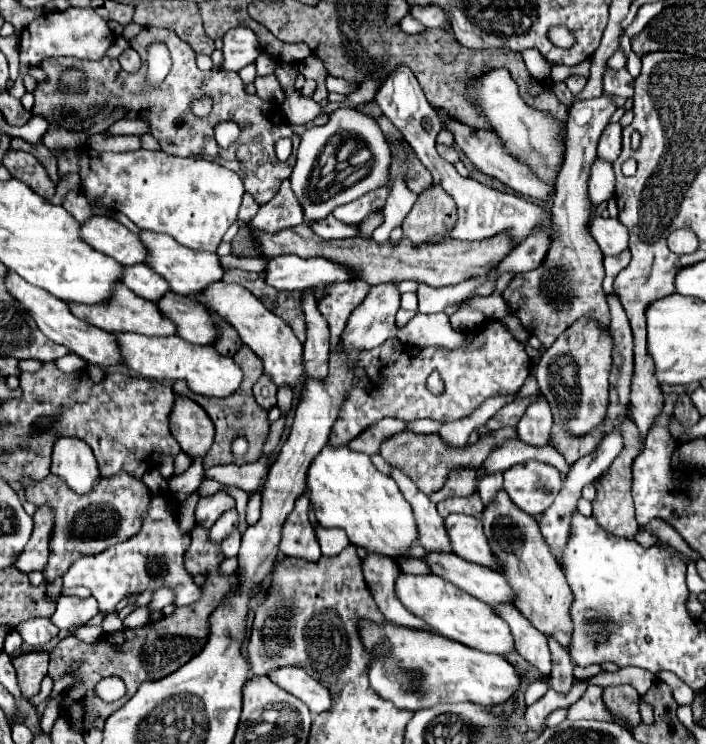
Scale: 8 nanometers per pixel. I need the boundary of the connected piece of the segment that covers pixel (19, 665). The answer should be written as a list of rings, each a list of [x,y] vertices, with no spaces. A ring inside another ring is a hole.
[[[48,652],[20,654],[12,662],[18,674],[18,684],[22,688],[22,694],[26,694],[26,698],[36,696],[40,692],[40,682],[46,676]]]

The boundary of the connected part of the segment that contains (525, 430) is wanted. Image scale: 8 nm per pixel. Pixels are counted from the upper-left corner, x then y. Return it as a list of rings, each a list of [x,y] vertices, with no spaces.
[[[540,396],[536,402],[530,404],[522,420],[518,422],[518,440],[530,446],[546,446],[550,442],[550,428],[552,428],[552,414],[546,400]]]

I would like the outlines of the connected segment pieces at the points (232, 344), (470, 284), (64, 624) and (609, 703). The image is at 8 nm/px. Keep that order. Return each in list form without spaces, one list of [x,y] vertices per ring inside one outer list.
[[[216,320],[216,322],[218,322],[218,328],[220,328],[220,338],[216,340],[214,348],[220,354],[234,356],[236,350],[238,350],[238,334],[236,334],[236,330],[230,324],[226,324],[224,320]]]
[[[486,276],[470,278],[450,288],[430,288],[426,284],[420,284],[417,311],[422,314],[432,314],[432,312],[442,312],[446,306],[452,306],[456,302],[464,302],[470,296],[470,292],[474,292],[474,288],[480,282],[484,282],[484,278]]]
[[[62,594],[58,598],[58,608],[50,616],[50,620],[60,630],[70,630],[74,626],[84,626],[96,614],[98,614],[98,602],[92,596],[82,600],[82,598],[76,598],[76,596],[64,596]]]
[[[624,684],[624,686],[610,686],[604,688],[604,704],[612,716],[626,718],[630,726],[634,728],[640,724],[640,714],[638,714],[638,702],[640,696],[634,686]]]

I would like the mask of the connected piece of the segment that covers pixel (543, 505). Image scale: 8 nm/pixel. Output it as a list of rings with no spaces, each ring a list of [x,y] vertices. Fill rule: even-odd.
[[[528,460],[504,472],[504,490],[518,508],[530,516],[542,514],[562,488],[560,472],[544,462]]]

